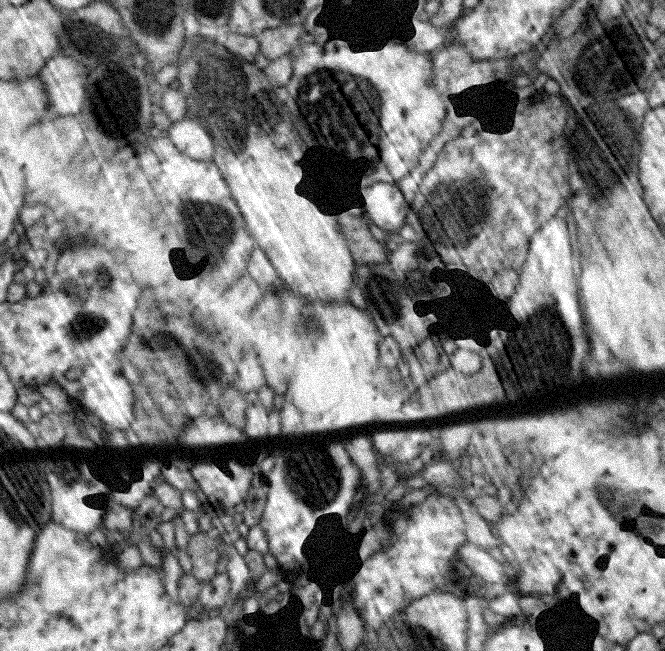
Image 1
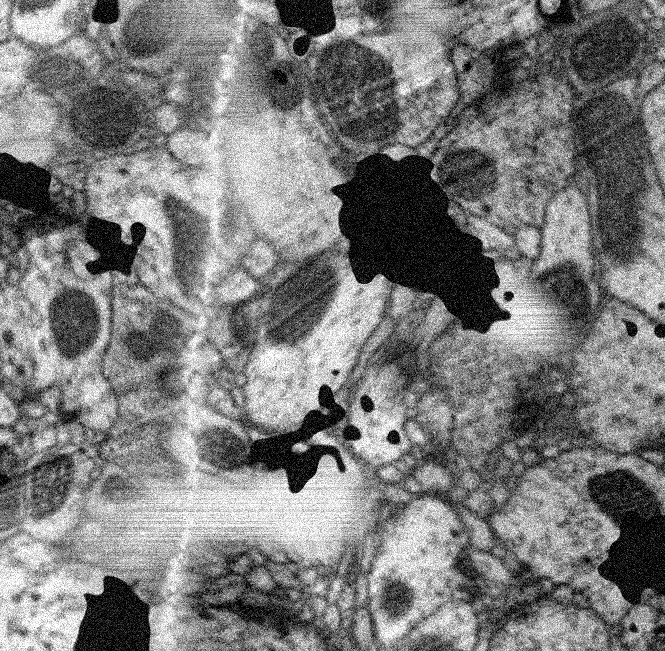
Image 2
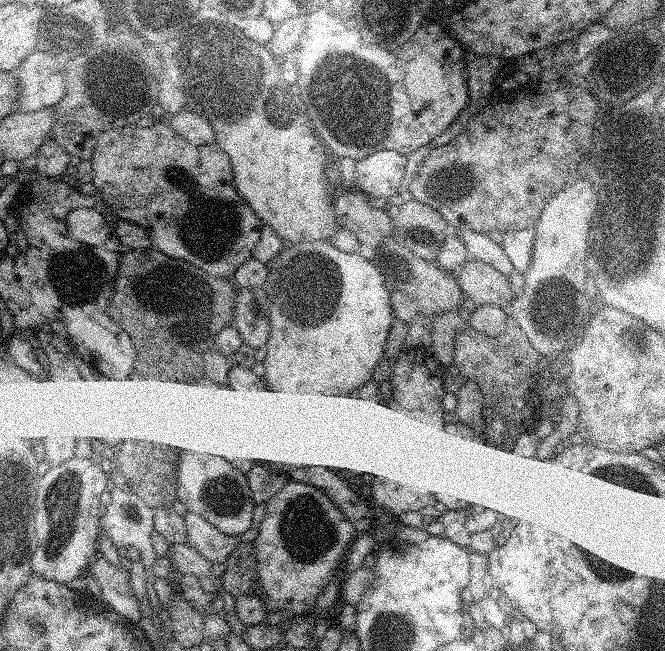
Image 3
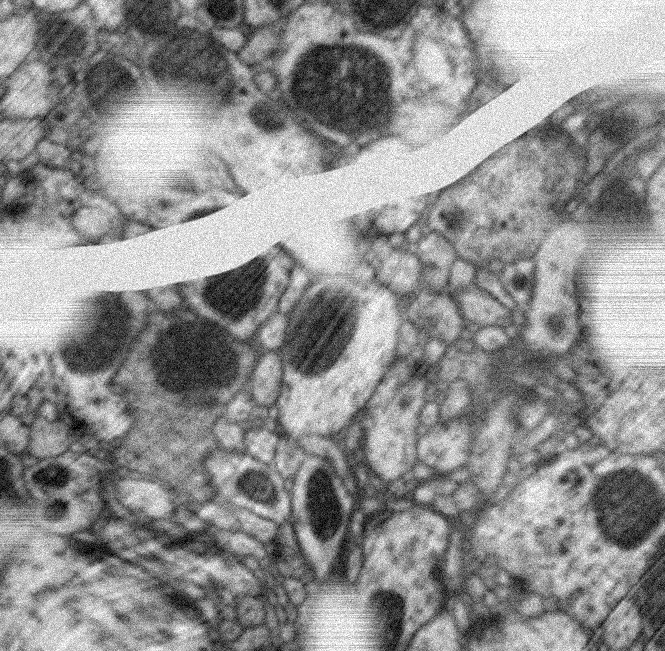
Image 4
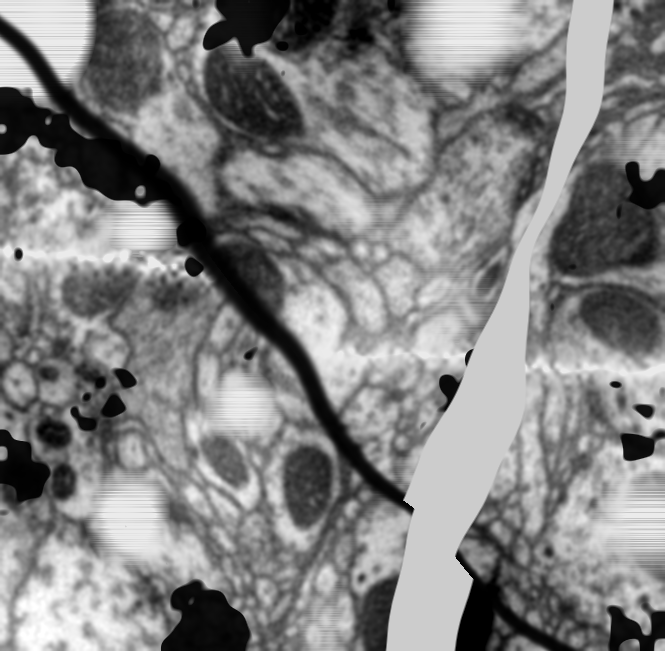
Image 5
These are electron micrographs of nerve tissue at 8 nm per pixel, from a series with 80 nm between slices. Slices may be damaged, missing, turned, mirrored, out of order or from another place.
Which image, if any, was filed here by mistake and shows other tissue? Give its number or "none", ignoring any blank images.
none

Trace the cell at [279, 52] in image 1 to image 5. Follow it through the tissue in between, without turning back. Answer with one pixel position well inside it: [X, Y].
[185, 24]

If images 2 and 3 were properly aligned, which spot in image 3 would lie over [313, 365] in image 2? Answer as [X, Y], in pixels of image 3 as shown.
[338, 348]

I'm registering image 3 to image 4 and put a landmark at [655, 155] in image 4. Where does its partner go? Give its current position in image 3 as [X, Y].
[662, 99]

